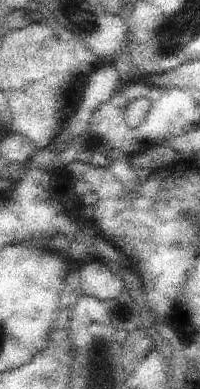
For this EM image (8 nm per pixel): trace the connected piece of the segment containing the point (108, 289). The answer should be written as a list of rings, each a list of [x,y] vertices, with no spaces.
[[[89,259],[81,267],[82,292],[102,302],[112,300],[126,290],[124,281],[110,270],[109,262]]]

